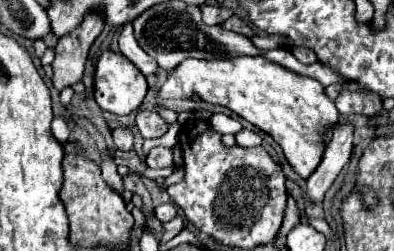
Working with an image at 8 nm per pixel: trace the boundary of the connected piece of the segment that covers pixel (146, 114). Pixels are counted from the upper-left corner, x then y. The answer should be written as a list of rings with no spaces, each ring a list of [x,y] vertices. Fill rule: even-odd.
[[[139,110],[135,124],[137,124],[143,138],[159,138],[167,132],[165,120],[153,110]]]

